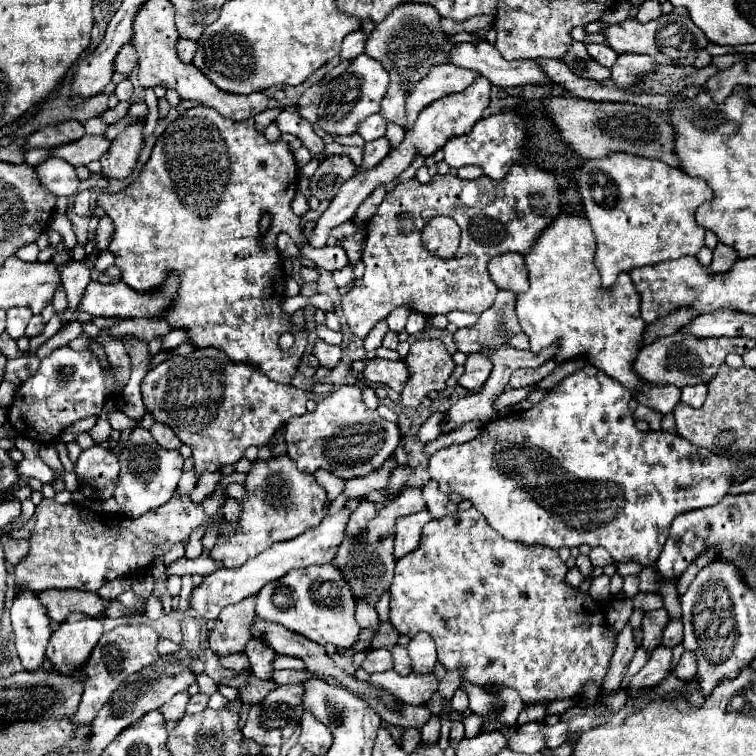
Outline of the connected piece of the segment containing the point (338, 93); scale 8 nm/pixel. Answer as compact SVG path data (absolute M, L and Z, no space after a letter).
M366 53L354 57L348 65L348 69L330 79L324 87L324 95L318 107L318 123L324 131L330 135L350 135L356 131L356 123L362 119L374 115L380 111L380 101L386 95L390 85L390 75L386 75L386 69L376 59L370 59Z

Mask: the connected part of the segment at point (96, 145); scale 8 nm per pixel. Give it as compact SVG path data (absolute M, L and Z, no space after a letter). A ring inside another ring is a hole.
M84 135L78 143L64 143L62 147L50 147L50 157L66 159L70 165L88 165L90 161L100 159L104 151L108 151L110 141L102 135Z

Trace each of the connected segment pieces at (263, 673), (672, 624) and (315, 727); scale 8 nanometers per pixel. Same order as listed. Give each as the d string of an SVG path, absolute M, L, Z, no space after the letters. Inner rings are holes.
M250 639L244 653L250 659L254 675L260 677L260 679L270 679L274 651L270 651L270 647L266 647L266 643L262 643L262 639Z
M672 619L668 621L666 629L664 629L664 635L662 635L662 645L668 645L668 647L674 647L682 641L682 621L680 619Z
M310 713L302 715L300 721L300 737L298 743L310 751L312 755L326 755L326 751L332 745L332 733L326 725L322 725L320 721L316 721Z

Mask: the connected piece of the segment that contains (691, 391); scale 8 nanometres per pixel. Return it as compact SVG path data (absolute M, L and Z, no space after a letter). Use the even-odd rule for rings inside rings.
M698 383L698 385L690 385L690 387L682 387L682 397L684 403L688 403L690 407L702 407L704 399L706 399L706 383Z

